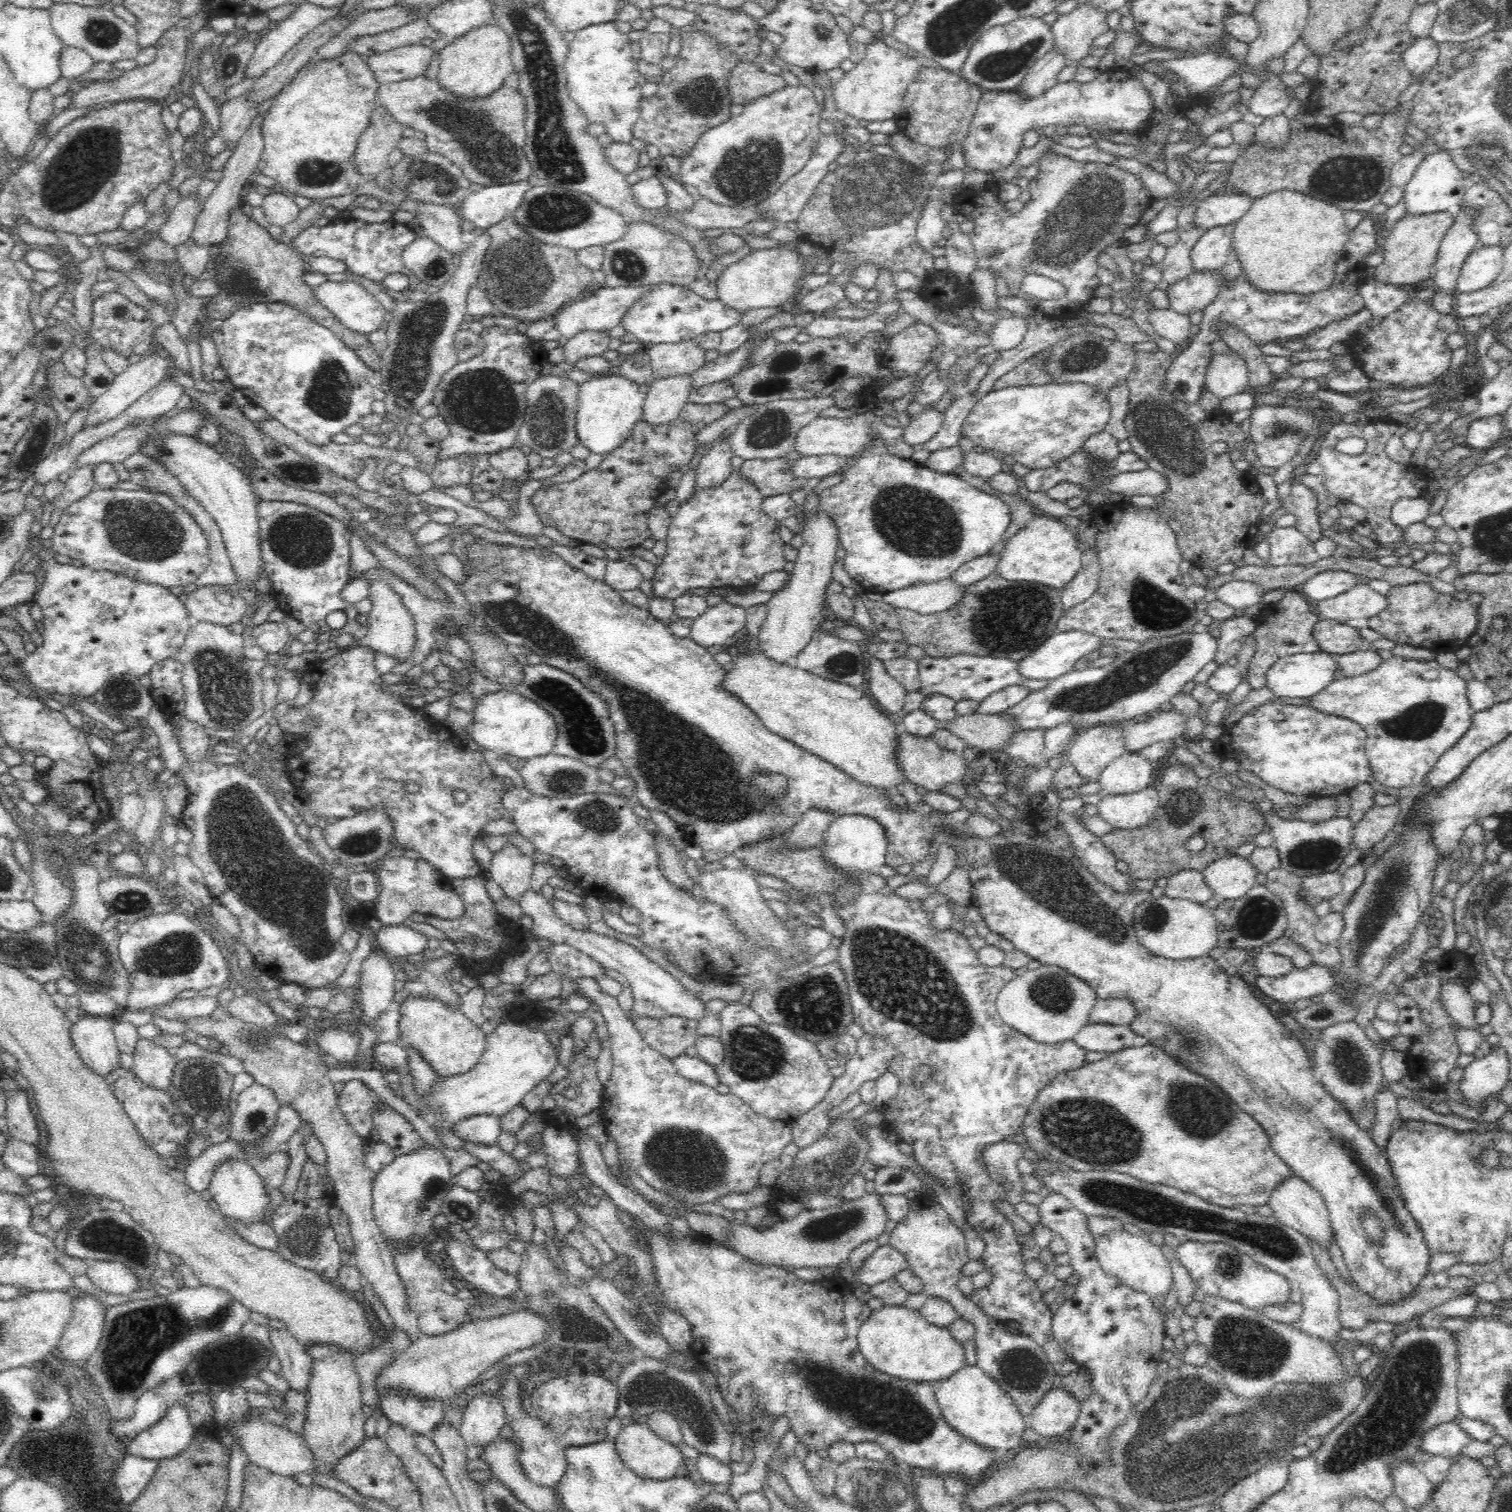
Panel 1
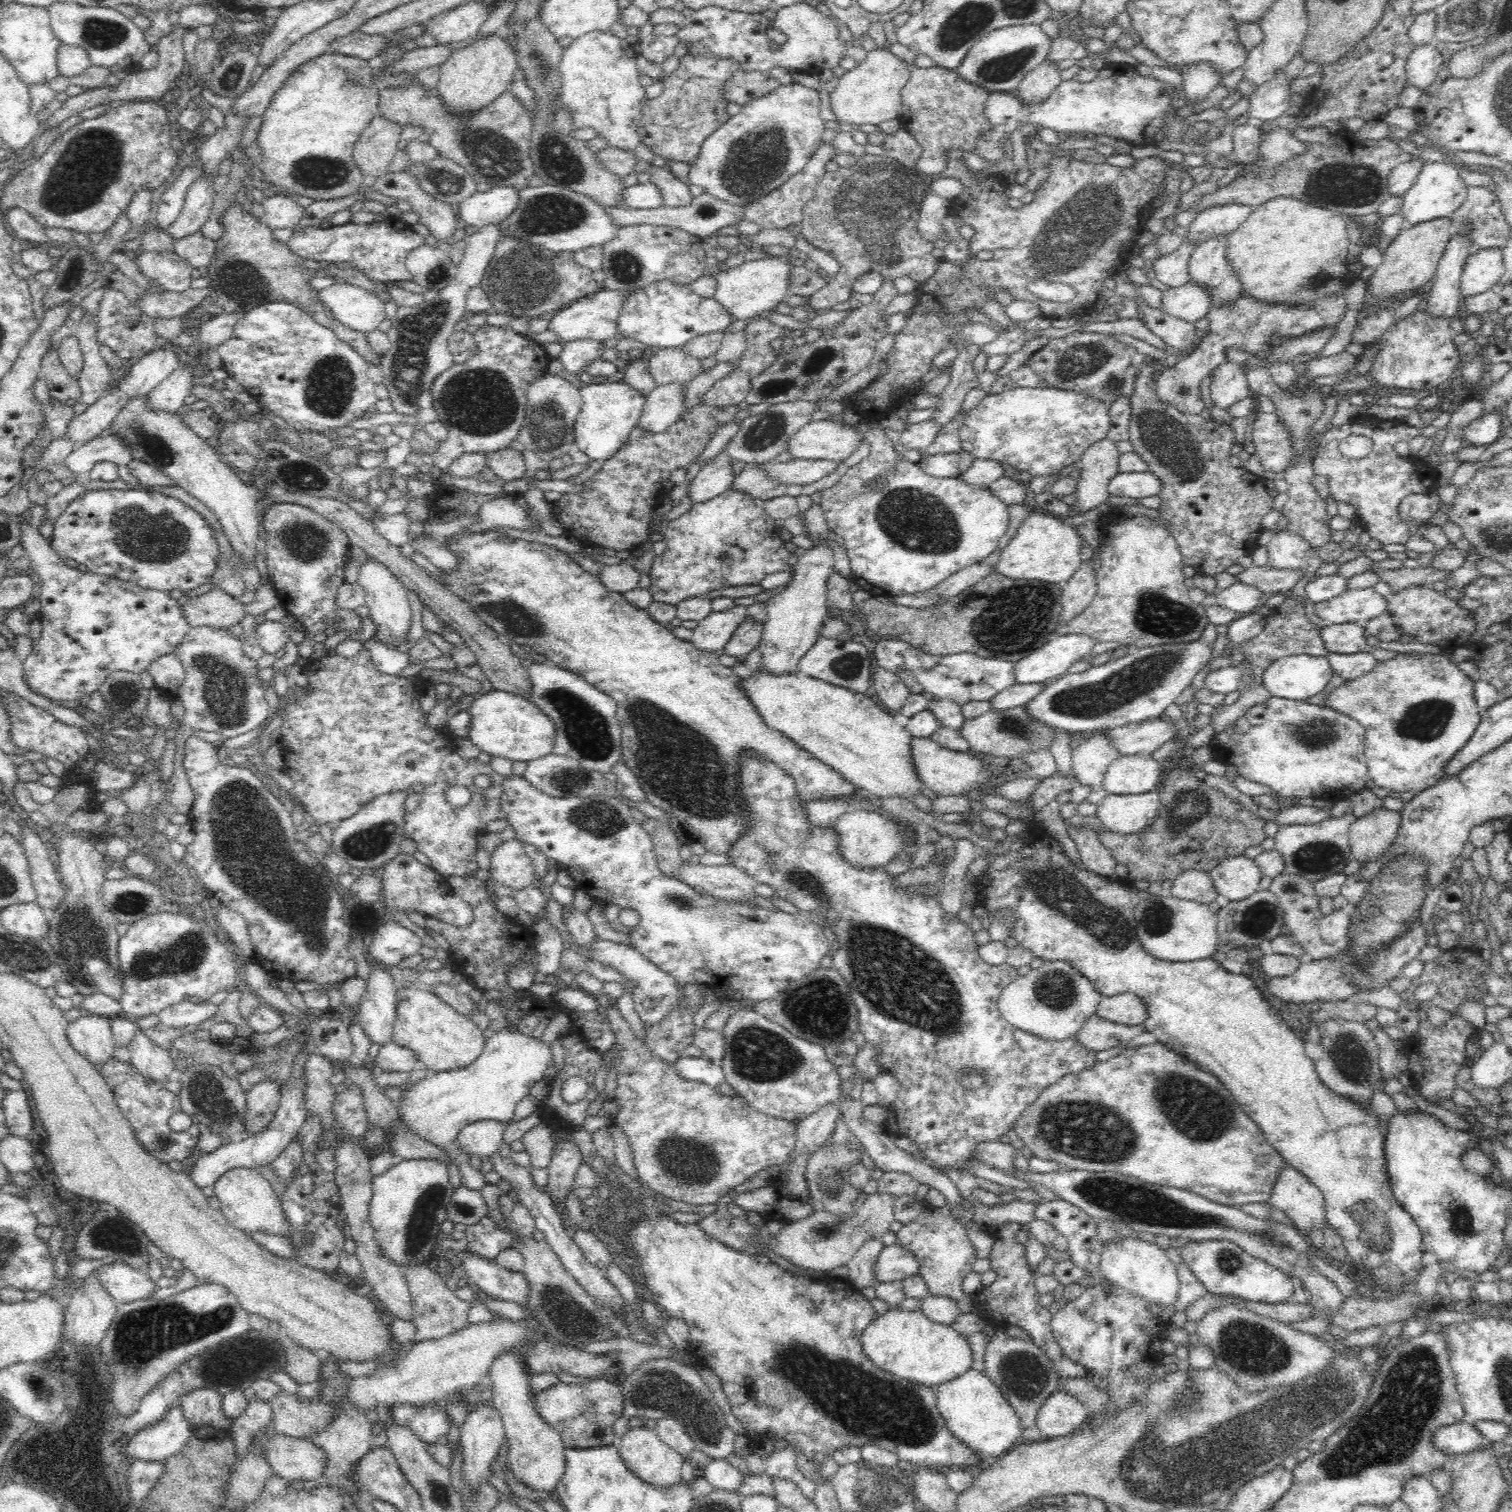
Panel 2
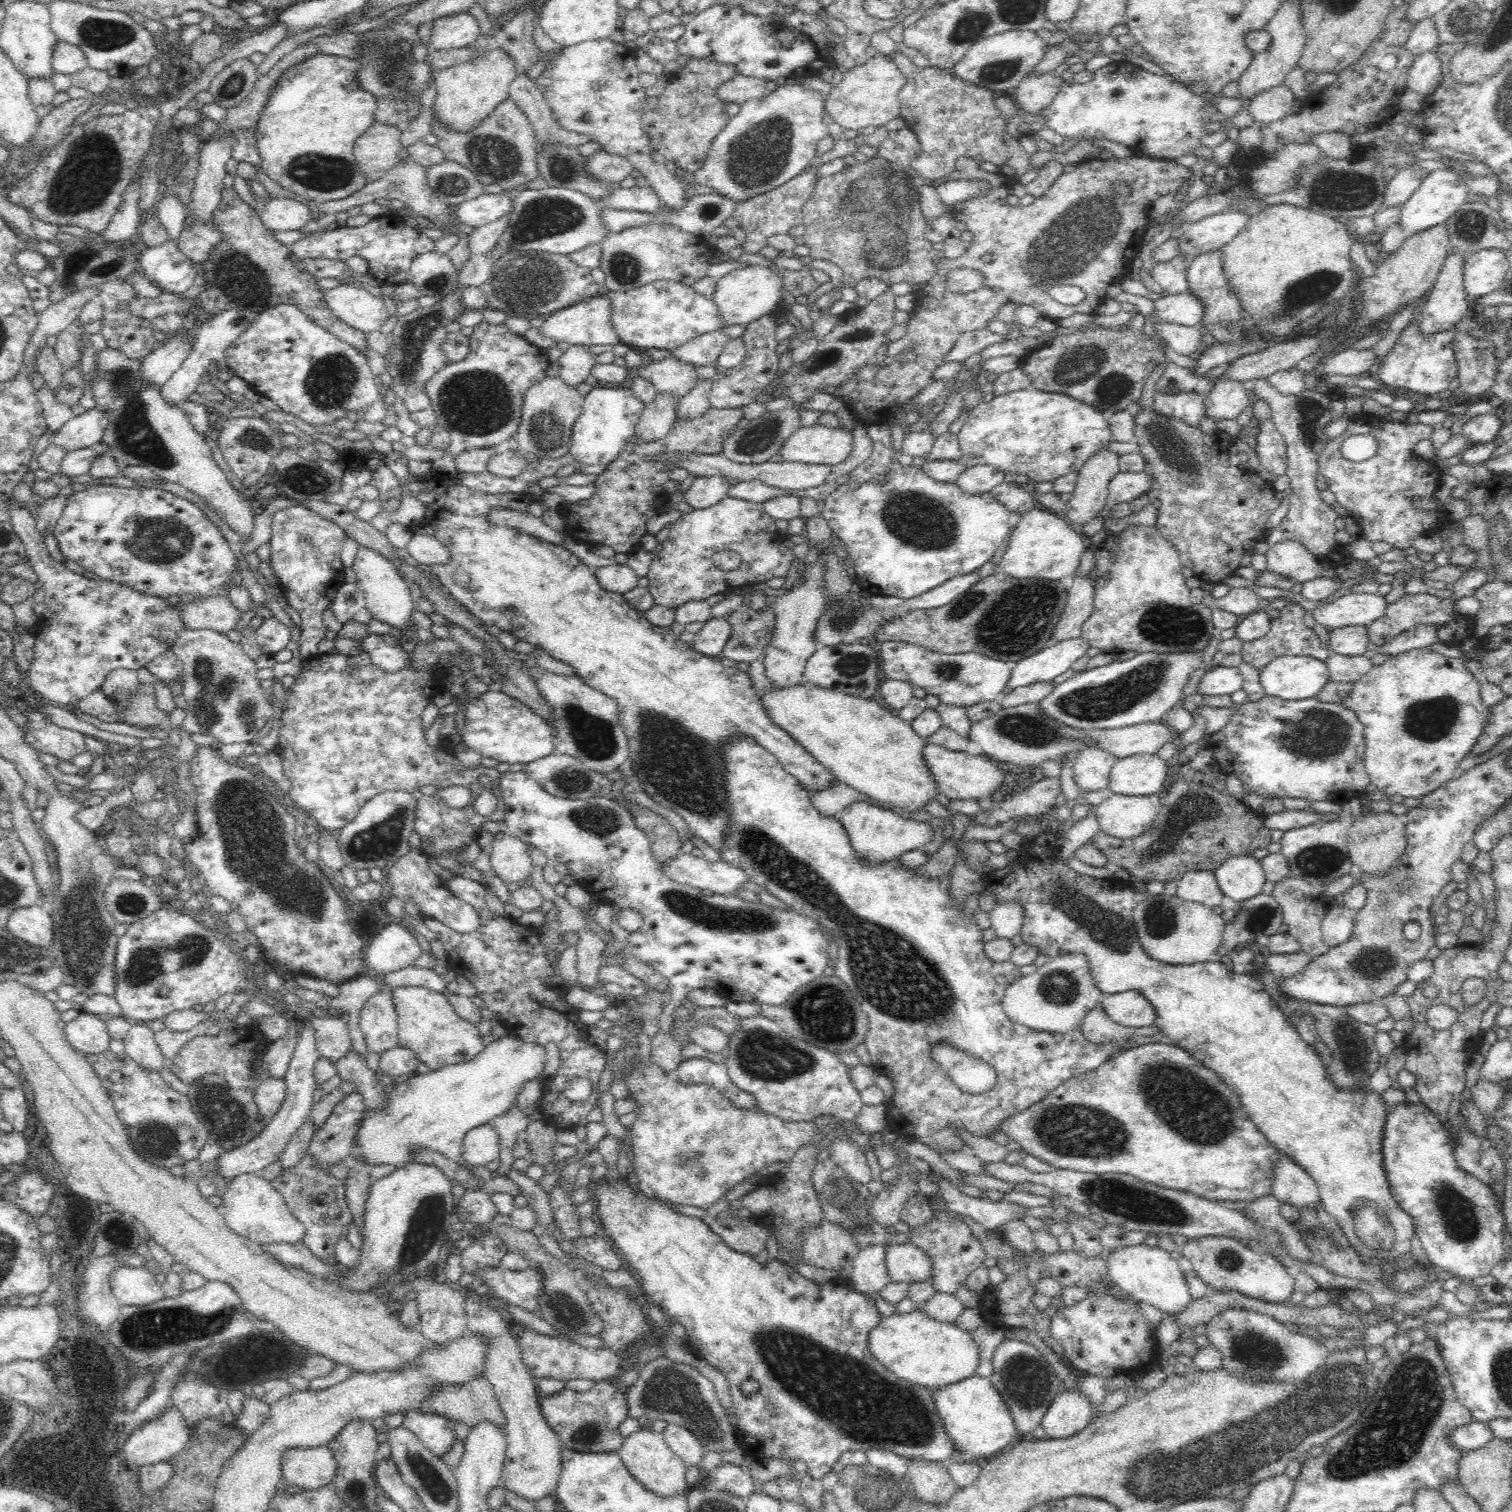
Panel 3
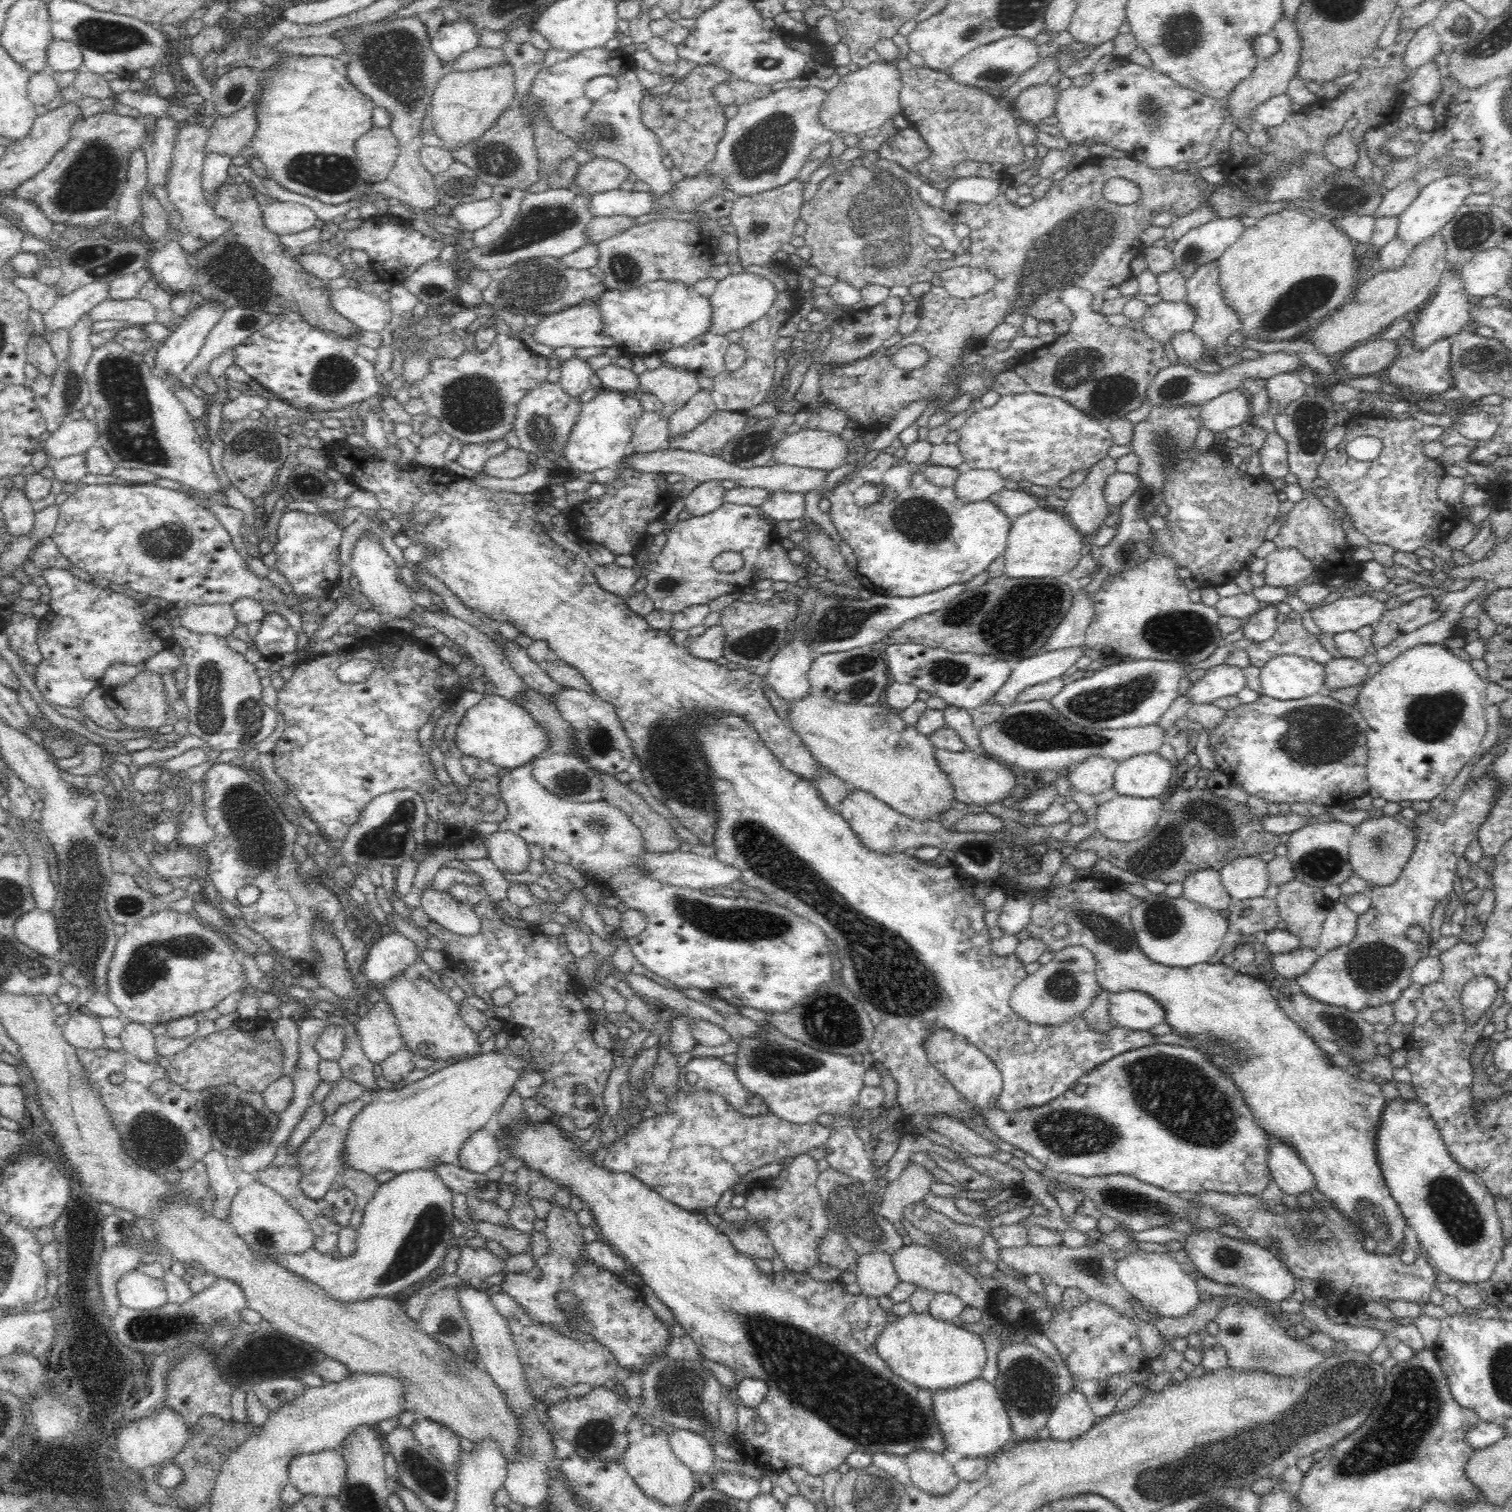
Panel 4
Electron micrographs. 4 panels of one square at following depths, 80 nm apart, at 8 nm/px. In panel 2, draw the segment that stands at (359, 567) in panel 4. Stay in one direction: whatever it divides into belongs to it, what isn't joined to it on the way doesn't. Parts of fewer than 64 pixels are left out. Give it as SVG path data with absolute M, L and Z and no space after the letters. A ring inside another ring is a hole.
M372 557L366 558L360 566L357 583L365 592L365 606L369 611L369 618L374 621L377 633L373 636L376 640L387 642L396 648L402 648L406 642L406 632L411 626L411 605L408 600L409 590L394 576L393 572L381 562Z

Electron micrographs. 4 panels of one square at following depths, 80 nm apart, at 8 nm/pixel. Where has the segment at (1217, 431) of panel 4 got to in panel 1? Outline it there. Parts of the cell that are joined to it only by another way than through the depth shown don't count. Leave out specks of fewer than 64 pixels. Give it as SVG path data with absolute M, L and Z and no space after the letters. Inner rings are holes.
M1213 354L1205 374L1205 385L1218 400L1246 392L1247 380L1248 369L1240 355Z

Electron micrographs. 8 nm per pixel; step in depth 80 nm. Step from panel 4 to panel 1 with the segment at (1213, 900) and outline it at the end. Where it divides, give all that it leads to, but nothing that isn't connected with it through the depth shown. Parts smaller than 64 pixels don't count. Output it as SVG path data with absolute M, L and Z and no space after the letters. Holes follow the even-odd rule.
M1197 870L1180 871L1167 880L1165 895L1205 904L1212 898L1213 890L1205 883L1204 875Z

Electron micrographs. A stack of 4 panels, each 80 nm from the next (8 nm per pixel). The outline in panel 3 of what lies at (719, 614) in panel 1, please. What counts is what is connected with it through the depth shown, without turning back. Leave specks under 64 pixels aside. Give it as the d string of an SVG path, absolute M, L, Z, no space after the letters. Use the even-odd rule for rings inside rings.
M726 618L710 620L705 623L701 631L695 634L690 647L700 655L717 657L723 652L728 636L730 636L730 626L727 624Z

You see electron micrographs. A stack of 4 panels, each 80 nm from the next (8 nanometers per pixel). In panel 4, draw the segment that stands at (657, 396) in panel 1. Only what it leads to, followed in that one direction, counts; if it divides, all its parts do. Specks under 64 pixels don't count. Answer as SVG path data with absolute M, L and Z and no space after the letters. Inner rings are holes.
M643 411L636 423L630 442L631 454L646 454L657 450L668 449L668 420L658 412Z

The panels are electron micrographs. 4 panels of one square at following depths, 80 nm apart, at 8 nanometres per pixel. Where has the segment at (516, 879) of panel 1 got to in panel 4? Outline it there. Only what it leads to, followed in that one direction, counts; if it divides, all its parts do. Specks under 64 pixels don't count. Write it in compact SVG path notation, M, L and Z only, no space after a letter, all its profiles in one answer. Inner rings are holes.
M504 825L485 838L489 850L489 859L499 870L508 872L524 872L531 860L527 842Z

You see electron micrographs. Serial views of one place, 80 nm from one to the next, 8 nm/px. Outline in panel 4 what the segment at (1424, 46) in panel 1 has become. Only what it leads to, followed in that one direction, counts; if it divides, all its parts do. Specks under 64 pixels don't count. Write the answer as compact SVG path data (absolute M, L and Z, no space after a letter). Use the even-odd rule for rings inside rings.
M1432 61L1424 64L1410 82L1409 94L1418 102L1418 105L1431 106L1438 100L1442 90L1441 77L1436 64L1433 64Z

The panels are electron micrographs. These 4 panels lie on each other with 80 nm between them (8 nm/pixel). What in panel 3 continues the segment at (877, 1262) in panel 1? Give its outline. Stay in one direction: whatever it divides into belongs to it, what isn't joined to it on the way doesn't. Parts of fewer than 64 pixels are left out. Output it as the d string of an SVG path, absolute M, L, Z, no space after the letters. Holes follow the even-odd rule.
M908 1242L890 1247L886 1256L886 1266L893 1282L924 1282L933 1286L933 1262L923 1248Z

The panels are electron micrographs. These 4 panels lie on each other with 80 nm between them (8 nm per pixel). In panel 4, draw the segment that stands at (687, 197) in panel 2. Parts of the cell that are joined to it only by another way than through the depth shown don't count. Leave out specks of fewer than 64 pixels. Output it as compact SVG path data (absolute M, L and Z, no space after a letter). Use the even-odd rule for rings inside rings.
M598 47L540 70L532 86L524 92L526 96L518 109L526 117L529 126L534 126L533 120L536 117L542 117L553 130L577 144L577 150L590 153L592 159L610 159L626 165L638 181L642 180L651 186L651 192L662 194L670 192L670 186L675 182L670 177L670 170L662 163L660 140L641 121L644 110L642 96L645 91L642 82L635 63L624 50L607 52L604 47ZM603 75L612 76L618 81L618 90L614 91L618 98L610 104L592 102L584 93L586 82Z

